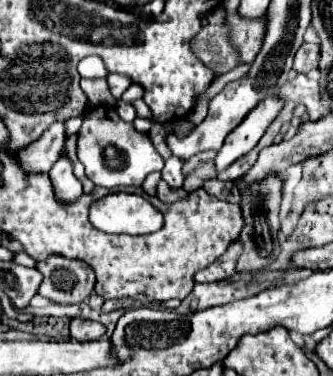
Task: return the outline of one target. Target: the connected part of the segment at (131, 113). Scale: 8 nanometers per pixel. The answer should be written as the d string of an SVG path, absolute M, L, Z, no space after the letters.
M117 100L117 112L119 112L119 116L121 116L121 120L125 120L125 122L133 122L135 118L137 118L137 112L135 112L135 108L131 106L131 104L127 104L127 102L123 102L123 100Z

